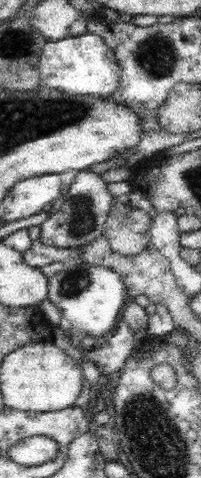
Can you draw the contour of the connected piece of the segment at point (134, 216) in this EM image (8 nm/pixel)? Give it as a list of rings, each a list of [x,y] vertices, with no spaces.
[[[113,198],[109,202],[108,218],[103,225],[103,236],[111,249],[125,257],[138,256],[150,240],[151,221],[140,207]]]

